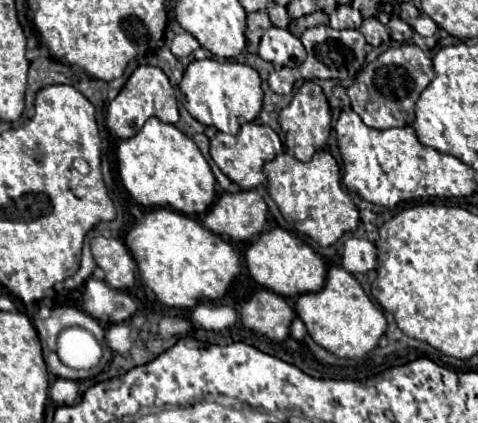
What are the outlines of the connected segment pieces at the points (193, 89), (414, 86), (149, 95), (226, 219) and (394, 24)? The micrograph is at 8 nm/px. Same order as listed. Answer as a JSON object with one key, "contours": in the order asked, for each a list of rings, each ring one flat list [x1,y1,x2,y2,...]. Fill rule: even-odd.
{"contours":[[[216,59,192,61,184,71,180,91,186,95,186,109,194,119,230,135,236,135,244,123,254,121,262,109,260,75,256,69,242,63]],[[412,43,402,47,390,47,358,73,354,85,348,87,348,97,352,109,368,127,374,129,406,127,414,123,414,105,420,93,430,85,432,77,434,77,432,61,418,45]],[[140,65,130,75,126,85,118,93,118,97,114,101,110,101,108,113,106,113,106,125,116,137,130,139,142,129,144,121,150,117,158,117,164,123,176,123,178,121,178,103,174,97,174,89,172,89,168,77,162,73,162,69,152,67,152,65]],[[258,191,222,193,208,209,204,227,216,235,228,235,234,241,248,241,262,231,266,211,268,207]],[[392,19,390,23,388,23,388,27,390,27,390,37,394,39,394,41,398,41,398,43,408,43,410,39,412,39,412,27,406,23,406,21,402,21,402,19]]]}

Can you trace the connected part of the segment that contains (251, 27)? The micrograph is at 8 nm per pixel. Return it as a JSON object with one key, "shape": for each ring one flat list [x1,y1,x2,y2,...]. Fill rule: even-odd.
{"shape":[[258,11,258,13,248,15,248,31,252,31,252,33,260,31,262,33,262,31,266,31,270,27,272,27,272,23,270,23,266,11]]}

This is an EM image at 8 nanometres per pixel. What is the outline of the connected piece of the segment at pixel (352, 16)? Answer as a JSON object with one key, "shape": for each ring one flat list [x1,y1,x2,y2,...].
{"shape":[[339,5,337,10,329,15,329,25,338,30,361,26,363,17,361,13,351,5]]}

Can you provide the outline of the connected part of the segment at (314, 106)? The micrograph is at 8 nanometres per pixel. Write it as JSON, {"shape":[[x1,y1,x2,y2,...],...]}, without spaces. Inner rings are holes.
{"shape":[[306,81,298,93,294,95,294,99,290,101,290,105,286,109,280,111,280,117,278,117,278,123,286,135,284,139,285,150,294,155,298,161,310,161,312,155,322,149,330,137,330,107,328,107,328,101,322,93,322,89,314,83,314,81]]}

